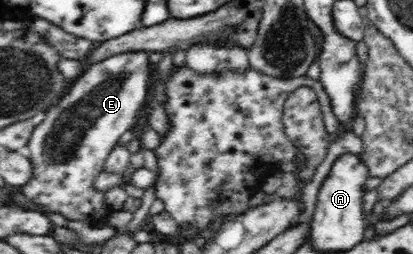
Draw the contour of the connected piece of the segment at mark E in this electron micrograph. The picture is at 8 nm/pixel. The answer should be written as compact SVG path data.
M146 51L112 55L85 69L71 84L68 93L59 99L59 103L46 109L44 122L32 131L24 150L32 162L32 179L20 185L21 193L33 203L50 207L51 211L61 213L70 221L86 221L92 226L107 221L112 212L104 204L104 193L94 189L93 183L104 171L105 161L122 133L134 127L136 115L148 97L153 73L152 62Z

